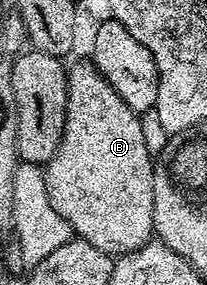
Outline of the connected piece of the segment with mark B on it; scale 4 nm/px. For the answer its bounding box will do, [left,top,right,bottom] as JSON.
[44,59,156,258]

